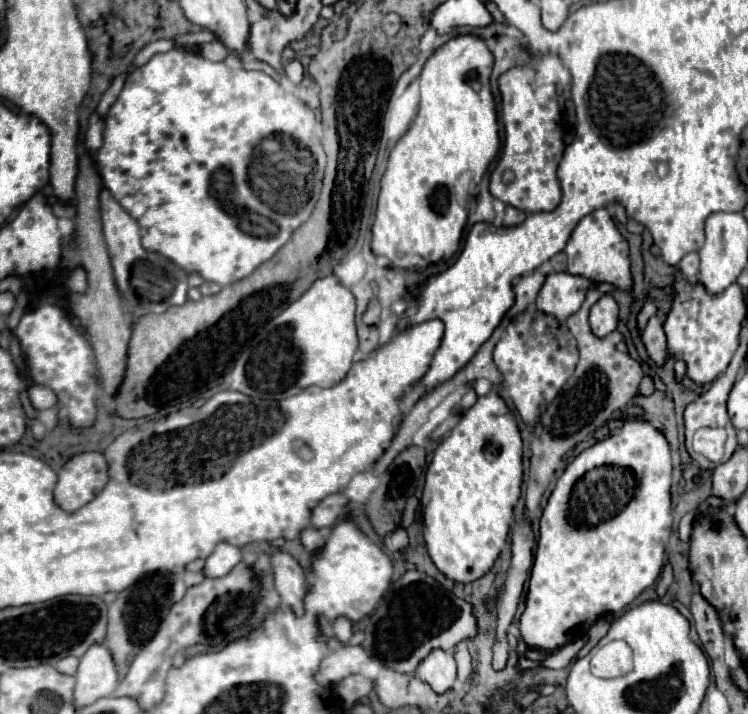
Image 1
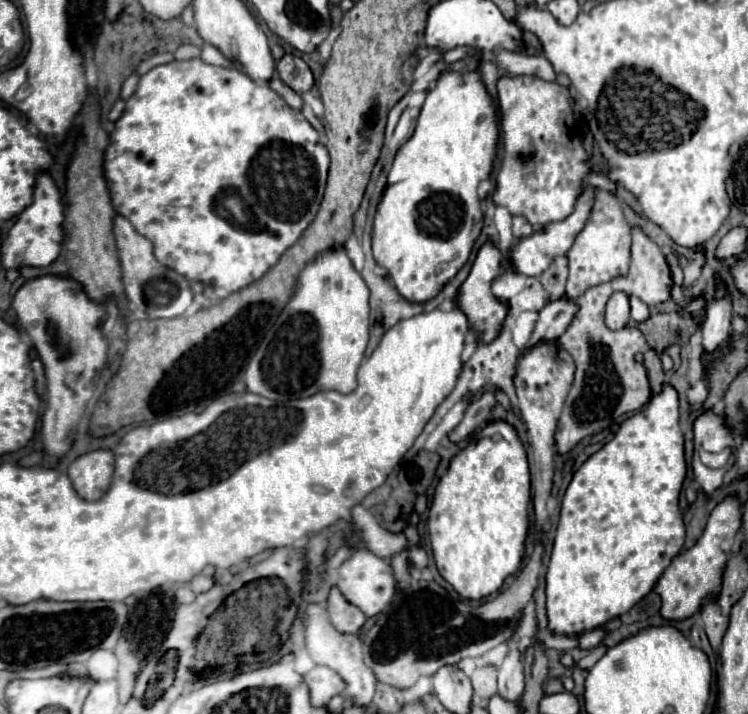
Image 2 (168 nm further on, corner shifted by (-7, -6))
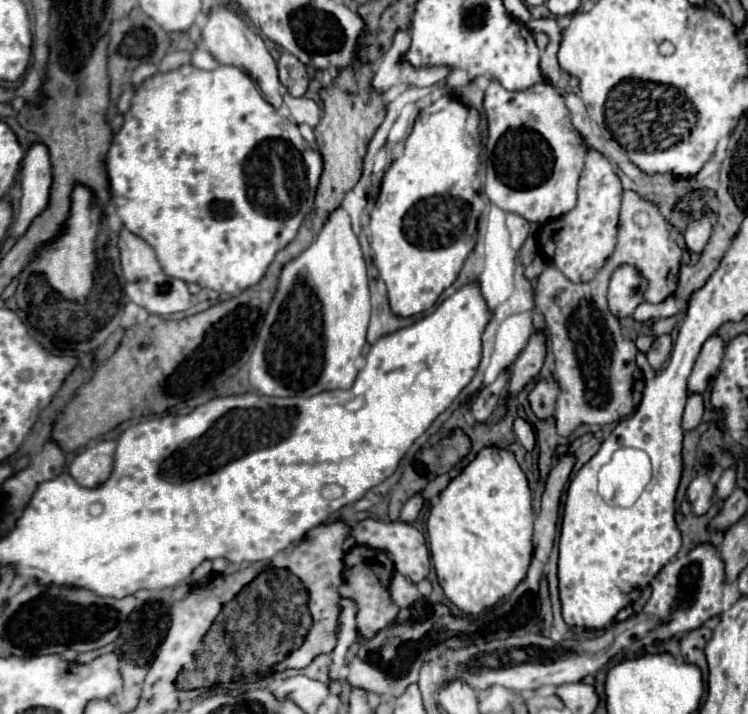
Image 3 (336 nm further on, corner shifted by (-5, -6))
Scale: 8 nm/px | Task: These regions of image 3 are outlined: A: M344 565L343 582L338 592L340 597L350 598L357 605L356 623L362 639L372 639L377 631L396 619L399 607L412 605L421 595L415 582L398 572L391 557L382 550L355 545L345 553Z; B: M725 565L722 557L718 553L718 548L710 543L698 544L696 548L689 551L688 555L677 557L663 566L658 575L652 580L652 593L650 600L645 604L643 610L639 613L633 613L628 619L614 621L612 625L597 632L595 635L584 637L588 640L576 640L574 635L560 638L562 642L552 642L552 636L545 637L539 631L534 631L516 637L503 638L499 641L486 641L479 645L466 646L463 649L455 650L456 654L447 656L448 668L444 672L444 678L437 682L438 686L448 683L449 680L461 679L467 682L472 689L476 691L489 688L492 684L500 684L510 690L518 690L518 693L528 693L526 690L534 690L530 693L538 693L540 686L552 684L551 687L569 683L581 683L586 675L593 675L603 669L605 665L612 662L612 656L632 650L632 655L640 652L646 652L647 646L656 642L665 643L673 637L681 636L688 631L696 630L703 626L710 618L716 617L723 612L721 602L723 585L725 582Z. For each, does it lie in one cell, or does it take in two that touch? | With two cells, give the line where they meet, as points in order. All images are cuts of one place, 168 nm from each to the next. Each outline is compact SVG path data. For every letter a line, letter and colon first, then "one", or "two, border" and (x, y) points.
A: two, border (395, 569), (390, 576), (387, 591), (398, 607)
B: one

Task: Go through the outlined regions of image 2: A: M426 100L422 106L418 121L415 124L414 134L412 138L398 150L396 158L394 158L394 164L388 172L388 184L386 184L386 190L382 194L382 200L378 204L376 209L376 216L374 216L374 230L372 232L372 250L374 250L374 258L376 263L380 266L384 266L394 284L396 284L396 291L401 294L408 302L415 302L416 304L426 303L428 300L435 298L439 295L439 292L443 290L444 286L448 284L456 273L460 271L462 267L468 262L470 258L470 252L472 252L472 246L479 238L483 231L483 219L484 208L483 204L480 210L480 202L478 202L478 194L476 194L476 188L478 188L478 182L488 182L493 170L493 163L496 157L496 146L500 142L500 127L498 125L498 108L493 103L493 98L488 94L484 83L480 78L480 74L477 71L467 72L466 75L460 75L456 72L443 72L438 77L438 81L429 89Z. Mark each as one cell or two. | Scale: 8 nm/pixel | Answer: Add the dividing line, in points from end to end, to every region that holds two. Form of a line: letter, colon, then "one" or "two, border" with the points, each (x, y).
A: one

